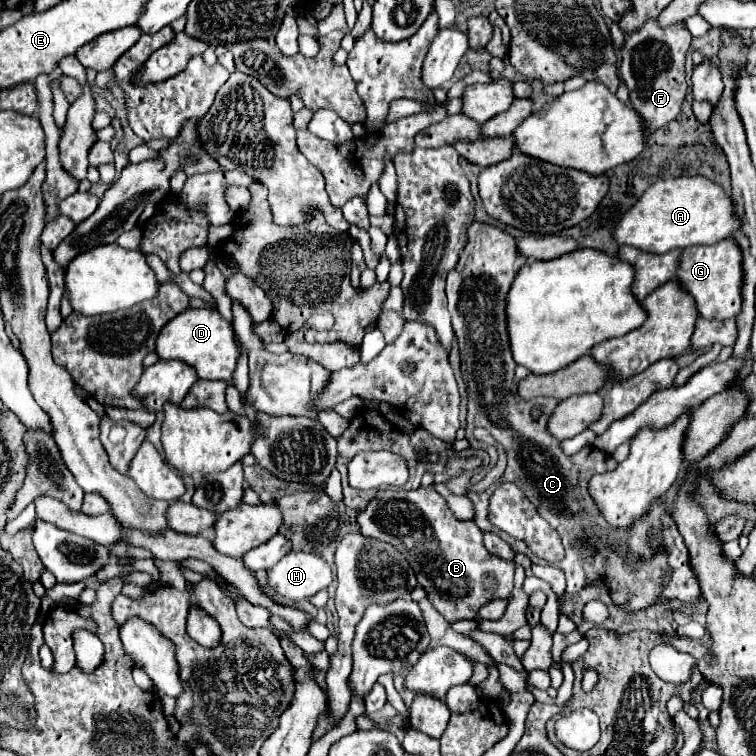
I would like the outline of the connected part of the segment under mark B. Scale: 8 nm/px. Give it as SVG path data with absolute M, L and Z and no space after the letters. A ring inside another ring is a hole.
M421 486L411 492L393 488L381 490L369 502L367 510L357 516L357 522L363 536L389 542L409 558L427 598L447 622L471 620L483 604L507 598L513 590L515 564L501 560L499 556L491 556L483 546L483 532L479 532L475 522L457 520L445 498L433 486ZM485 576L493 576L497 580L495 592L487 592L483 588Z

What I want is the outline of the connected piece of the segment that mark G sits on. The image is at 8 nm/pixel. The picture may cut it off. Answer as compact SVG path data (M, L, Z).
M732 239L721 240L713 245L693 246L681 252L679 268L675 280L689 292L695 300L699 318L707 320L727 320L741 312L741 250Z

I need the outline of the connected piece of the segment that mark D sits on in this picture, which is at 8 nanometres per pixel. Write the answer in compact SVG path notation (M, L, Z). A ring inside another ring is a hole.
M199 308L199 310L185 310L173 320L169 320L155 344L155 354L161 360L181 360L195 368L197 378L201 380L225 380L233 378L233 370L239 358L239 350L235 346L235 332L231 322L227 322L217 310L213 308Z

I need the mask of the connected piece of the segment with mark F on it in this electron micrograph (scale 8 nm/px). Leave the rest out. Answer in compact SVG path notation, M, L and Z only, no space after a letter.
M649 20L641 30L633 34L625 34L625 46L621 50L621 78L629 88L631 106L639 114L639 118L645 120L645 134L651 136L661 126L669 124L681 110L685 92L687 92L687 80L685 80L685 54L691 46L691 34L685 30L683 22L673 24L669 28L661 28L657 20Z

